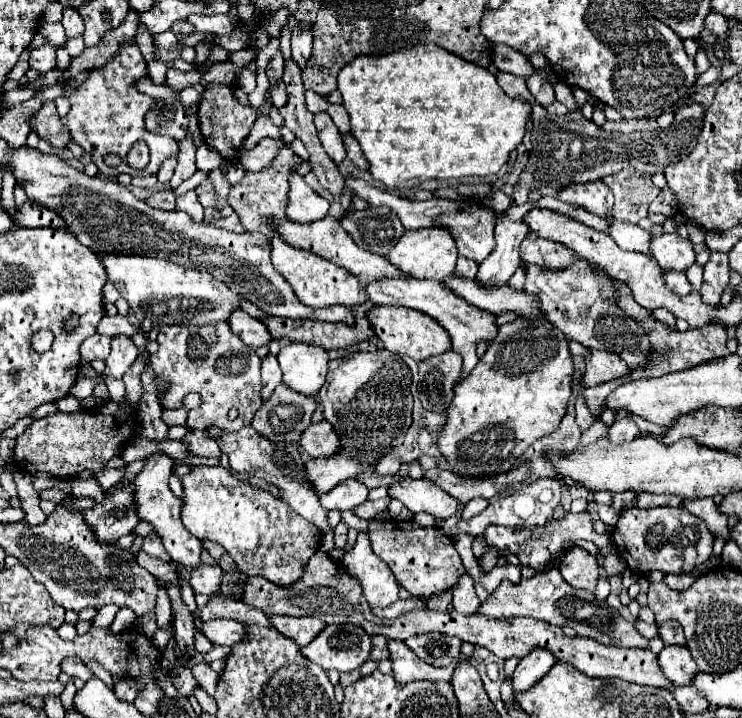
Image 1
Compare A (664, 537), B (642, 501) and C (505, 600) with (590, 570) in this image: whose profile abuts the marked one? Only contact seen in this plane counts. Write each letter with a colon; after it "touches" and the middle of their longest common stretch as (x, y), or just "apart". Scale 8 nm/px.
A: apart
B: apart
C: touches (573, 586)

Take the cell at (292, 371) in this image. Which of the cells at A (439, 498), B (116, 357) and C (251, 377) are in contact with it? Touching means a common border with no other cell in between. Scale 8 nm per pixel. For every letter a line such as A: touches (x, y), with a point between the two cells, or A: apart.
A: apart
B: apart
C: apart

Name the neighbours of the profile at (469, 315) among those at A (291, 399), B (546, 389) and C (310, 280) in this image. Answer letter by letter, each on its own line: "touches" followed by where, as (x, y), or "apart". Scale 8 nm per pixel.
A: apart
B: touches (470, 371)
C: touches (366, 293)

